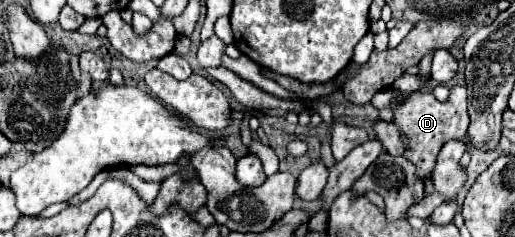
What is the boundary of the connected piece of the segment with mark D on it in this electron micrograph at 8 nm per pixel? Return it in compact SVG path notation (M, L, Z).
M453 87L449 101L439 103L431 93L411 93L409 99L405 99L403 105L395 109L393 121L377 121L375 123L375 135L385 145L389 155L405 155L413 165L417 167L417 175L423 179L425 175L431 175L437 153L441 145L449 139L461 139L469 125L469 113L467 113L467 89L465 87Z

